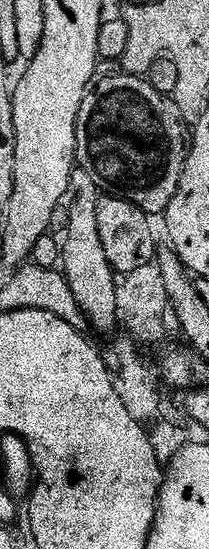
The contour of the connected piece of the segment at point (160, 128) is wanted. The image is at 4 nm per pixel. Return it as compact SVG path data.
M108 77L91 86L76 120L76 160L101 194L121 197L147 214L167 214L184 174L190 148L190 129L171 96L154 91L143 77Z

